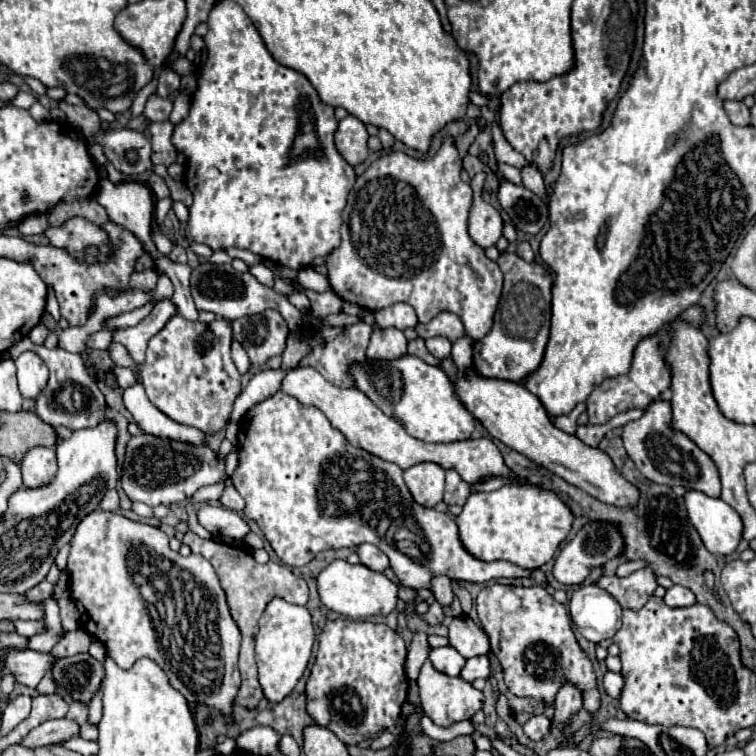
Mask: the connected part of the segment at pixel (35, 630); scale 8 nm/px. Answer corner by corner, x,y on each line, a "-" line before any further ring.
14,620
16,624
16,630
18,634
22,636
34,636
34,634
40,634
40,632
46,632
46,624
44,622
24,622
24,620

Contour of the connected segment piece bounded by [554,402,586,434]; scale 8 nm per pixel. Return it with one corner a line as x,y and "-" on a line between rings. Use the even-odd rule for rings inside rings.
580,402
580,404
574,406
574,410
572,410
570,414
556,416
556,418
554,418
554,424
556,424
560,430
564,430
564,432
574,434
574,432
576,432
576,420
578,420
578,416
580,416
584,410
586,410
586,404

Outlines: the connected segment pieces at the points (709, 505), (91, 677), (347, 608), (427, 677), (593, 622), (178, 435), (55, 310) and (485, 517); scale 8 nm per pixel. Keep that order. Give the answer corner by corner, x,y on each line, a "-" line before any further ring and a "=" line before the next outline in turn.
688,490
684,502
690,522
710,552
728,556
738,548
744,524
730,504
696,490
=
78,654
60,658
52,668
52,676
62,688
70,690
78,700
88,702
98,692
104,668
90,654
=
334,560
318,576
318,594
326,608
350,616
350,618
368,618
368,616
388,616
398,604
398,584
386,578
382,572
374,572
364,564
348,564
344,560
=
426,660
420,668
420,676
418,676
418,690
420,690
420,702
422,702
422,708
424,712
428,714
428,718
438,724
438,726
452,726
456,722
462,722
462,720
470,720
480,708
482,708
482,702
484,702
484,694
480,690
476,690
472,684
464,682
462,678
452,678
452,676
446,676
438,670
432,668
430,660
=
598,584
580,586
570,598
570,618
578,632
590,640
600,642
612,638
620,628
620,604
=
138,380
134,386
128,386
124,390
124,406
136,420
138,428
146,434
158,436
158,438
170,438
190,444
200,444
206,440
206,434
198,428
190,428
186,424
178,424
166,414
162,414
146,396
146,390
142,388
142,382
=
48,286
46,311
48,311
48,313
52,315
56,322
58,322
61,319
59,304
54,294
54,290
51,286
=
508,484
508,486
502,486
494,492
474,492
468,496
462,512
456,516
462,546
474,558
484,560
484,562
506,560
506,562
512,562
512,564
526,568
526,570
540,568
548,560
552,560
560,542
568,536
572,520
574,520
572,512
566,508
566,504
554,492
546,492
534,484
524,484
524,486

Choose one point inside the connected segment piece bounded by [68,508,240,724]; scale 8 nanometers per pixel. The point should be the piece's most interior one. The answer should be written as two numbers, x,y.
135,615

